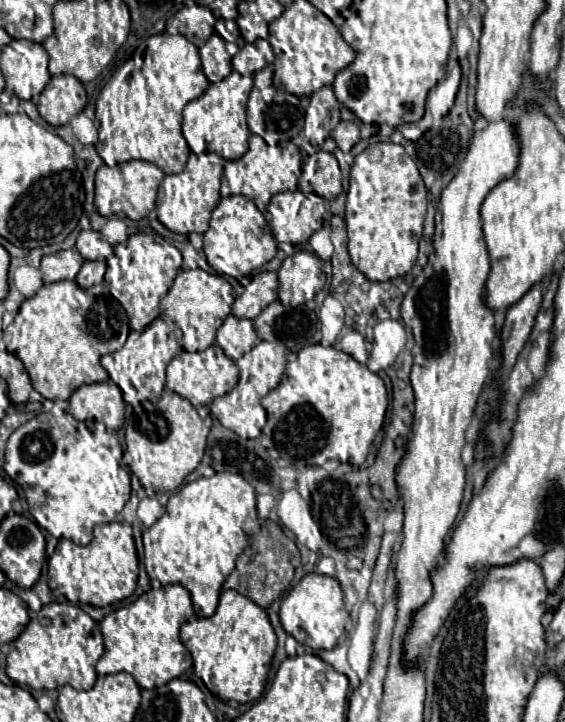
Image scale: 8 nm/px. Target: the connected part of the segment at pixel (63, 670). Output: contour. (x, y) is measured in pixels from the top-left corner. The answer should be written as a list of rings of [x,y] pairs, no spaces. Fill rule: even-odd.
[[[60,602],[42,606],[42,610],[32,616],[26,630],[8,646],[6,674],[14,682],[34,690],[56,690],[64,684],[70,684],[76,690],[90,690],[96,682],[94,666],[104,652],[98,622],[78,606]]]

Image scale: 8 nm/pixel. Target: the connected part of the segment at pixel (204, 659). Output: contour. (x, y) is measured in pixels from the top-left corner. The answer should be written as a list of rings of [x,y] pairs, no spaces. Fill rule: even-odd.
[[[224,590],[216,614],[182,624],[180,638],[194,658],[194,672],[219,699],[246,704],[262,696],[276,650],[276,634],[266,610],[250,602],[250,598],[236,590]]]

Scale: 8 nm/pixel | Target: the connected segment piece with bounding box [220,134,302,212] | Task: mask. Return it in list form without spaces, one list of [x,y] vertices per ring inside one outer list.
[[[250,136],[250,148],[248,152],[238,158],[224,164],[224,180],[221,181],[221,197],[242,194],[254,200],[260,212],[266,212],[266,206],[270,198],[278,192],[296,190],[296,182],[302,173],[302,160],[299,149],[292,141],[280,142],[275,146],[268,146],[260,136]]]

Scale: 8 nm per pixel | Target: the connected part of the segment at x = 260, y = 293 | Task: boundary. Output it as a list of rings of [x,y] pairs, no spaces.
[[[260,272],[260,274],[252,276],[250,284],[234,300],[232,314],[238,318],[254,320],[276,298],[278,298],[278,276],[276,276],[276,272]]]

